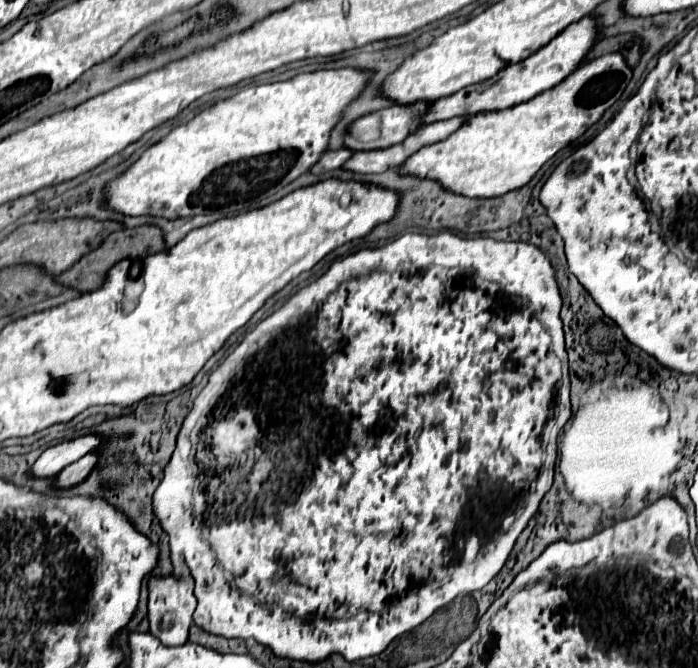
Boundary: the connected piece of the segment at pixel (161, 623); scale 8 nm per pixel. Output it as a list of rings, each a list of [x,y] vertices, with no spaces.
[[[189,572],[181,580],[167,576],[167,578],[149,578],[149,632],[161,640],[165,646],[181,646],[189,638],[189,628],[193,624],[193,610],[195,610],[195,596],[193,596],[193,580]]]

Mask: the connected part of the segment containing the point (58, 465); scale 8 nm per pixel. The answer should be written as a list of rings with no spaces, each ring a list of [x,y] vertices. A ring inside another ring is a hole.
[[[87,434],[81,438],[73,438],[67,442],[59,442],[51,448],[47,448],[39,460],[33,464],[33,474],[39,478],[51,478],[57,476],[63,468],[77,462],[85,454],[93,452],[97,446],[103,444],[101,434]]]

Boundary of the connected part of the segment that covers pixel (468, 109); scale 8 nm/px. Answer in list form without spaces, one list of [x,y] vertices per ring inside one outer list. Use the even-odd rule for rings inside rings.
[[[587,16],[581,22],[567,26],[557,38],[553,38],[549,44],[545,44],[541,50],[537,50],[529,58],[503,68],[499,74],[495,74],[489,80],[467,86],[453,96],[433,102],[429,106],[429,110],[421,116],[421,122],[423,122],[421,126],[431,124],[431,122],[443,122],[443,120],[457,118],[457,116],[473,116],[479,112],[505,110],[505,108],[511,108],[515,104],[521,104],[521,102],[533,98],[535,94],[541,94],[545,90],[557,86],[569,72],[573,72],[581,64],[583,56],[593,48],[593,38],[597,38],[597,24],[593,24],[593,20]]]

